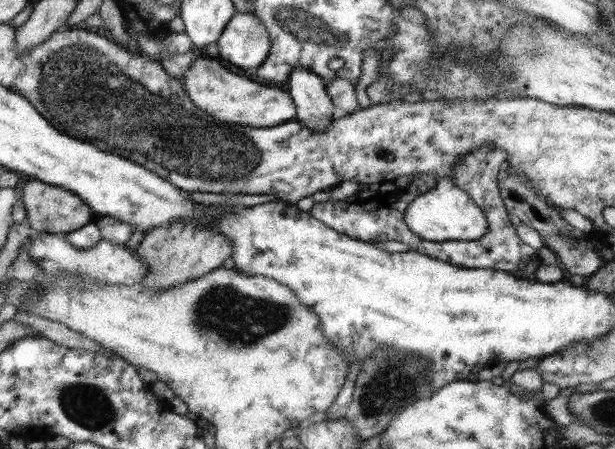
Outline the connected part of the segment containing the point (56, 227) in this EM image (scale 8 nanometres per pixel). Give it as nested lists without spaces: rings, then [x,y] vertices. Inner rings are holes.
[[[35,179],[23,187],[19,199],[23,201],[23,207],[27,211],[29,227],[37,233],[67,235],[67,233],[81,229],[85,223],[89,225],[89,219],[91,219],[91,213],[89,213],[91,207],[85,201],[81,201],[77,195],[73,195],[61,187],[53,187],[53,185],[35,181]]]

